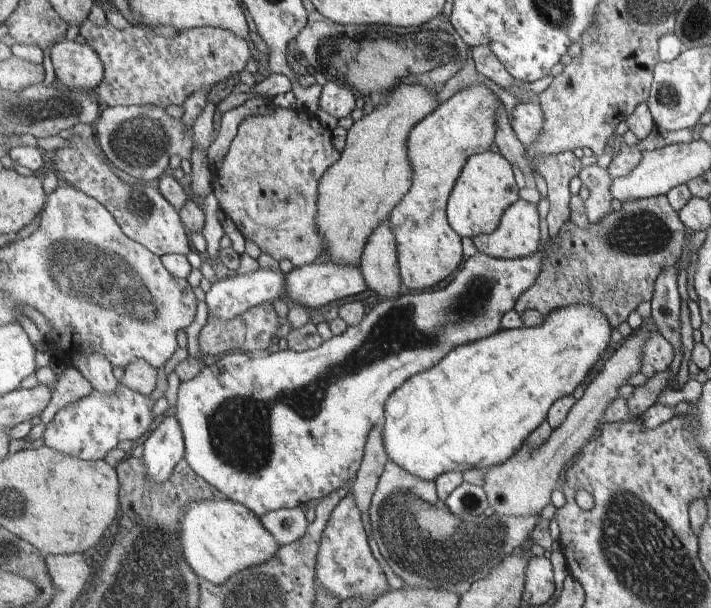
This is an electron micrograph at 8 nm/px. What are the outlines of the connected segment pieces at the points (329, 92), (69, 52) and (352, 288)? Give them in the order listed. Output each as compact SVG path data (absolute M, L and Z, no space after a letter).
M330 81L321 96L321 108L336 118L348 118L356 110L358 93L343 83Z
M75 41L57 43L52 49L56 76L70 88L98 90L107 75L107 68L100 53L93 47Z
M323 259L311 265L296 267L287 274L287 293L296 304L310 308L322 308L336 300L360 296L369 286L364 276L362 265L339 265L328 259Z

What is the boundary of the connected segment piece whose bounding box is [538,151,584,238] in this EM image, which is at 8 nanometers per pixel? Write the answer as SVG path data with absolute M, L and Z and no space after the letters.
M566 151L539 161L538 166L538 172L548 182L548 196L553 204L548 222L550 236L556 238L560 236L563 226L568 224L572 216L573 195L570 184L576 176L584 172L584 164L573 151Z

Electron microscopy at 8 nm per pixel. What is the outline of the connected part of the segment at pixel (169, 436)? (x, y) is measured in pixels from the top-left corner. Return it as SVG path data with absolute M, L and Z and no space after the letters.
M177 412L166 417L161 425L149 436L144 444L145 466L148 467L149 477L157 483L166 482L175 473L175 468L187 456L187 440L183 424Z

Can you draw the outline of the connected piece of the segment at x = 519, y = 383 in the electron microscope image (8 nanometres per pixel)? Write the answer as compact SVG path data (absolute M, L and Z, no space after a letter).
M588 303L575 304L552 311L547 315L547 319L537 327L526 327L522 322L522 315L514 309L504 315L503 326L504 328L495 335L454 349L438 366L413 376L388 399L384 420L386 423L384 438L392 461L401 464L413 475L429 481L435 481L440 475L450 471L463 473L472 469L488 471L490 467L508 462L528 442L531 434L549 417L551 408L558 402L558 399L574 394L578 386L586 382L592 368L602 360L604 352L608 350L612 342L612 334L614 334L614 326L604 309Z

